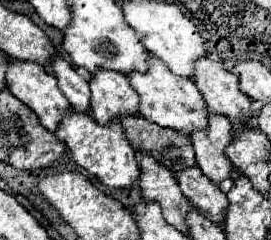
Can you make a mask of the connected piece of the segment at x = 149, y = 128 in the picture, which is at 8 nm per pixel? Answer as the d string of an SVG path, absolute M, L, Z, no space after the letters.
M122 116L120 124L130 146L138 152L150 152L154 160L178 176L180 166L196 166L192 142L176 130L160 128L142 116Z

